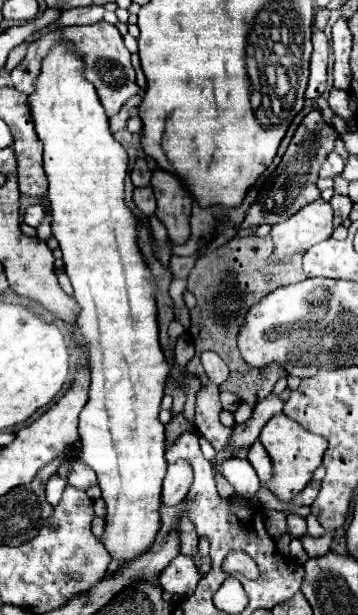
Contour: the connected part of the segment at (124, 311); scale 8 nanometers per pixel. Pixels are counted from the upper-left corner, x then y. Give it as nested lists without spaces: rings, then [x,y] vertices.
[[[58,44],[42,62],[42,74],[36,82],[36,94],[28,98],[38,138],[44,144],[44,170],[48,174],[48,200],[52,212],[52,232],[60,244],[64,270],[74,286],[74,298],[82,312],[78,330],[84,336],[90,360],[90,398],[80,412],[80,460],[98,474],[98,486],[106,502],[106,528],[100,538],[108,554],[124,564],[148,552],[160,532],[160,486],[166,474],[164,426],[158,420],[164,380],[170,372],[160,340],[156,320],[156,284],[146,266],[138,242],[136,220],[124,200],[124,178],[128,156],[120,142],[108,130],[108,116],[96,96],[96,90],[82,76],[84,62],[66,46]]]

